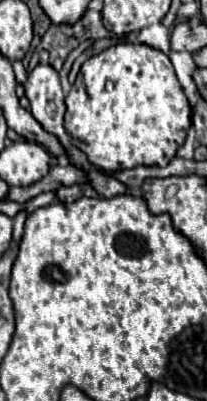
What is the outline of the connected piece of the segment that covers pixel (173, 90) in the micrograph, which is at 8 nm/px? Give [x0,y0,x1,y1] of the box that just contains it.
[64,43,190,171]

